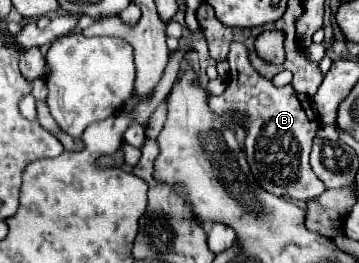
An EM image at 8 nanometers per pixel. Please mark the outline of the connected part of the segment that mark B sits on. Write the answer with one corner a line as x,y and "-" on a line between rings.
232,42
228,52
228,86
224,94
210,96
210,108
216,114
230,114
230,112
246,112
248,114
248,134
246,134
246,154
248,164
252,168
254,178
260,186
274,196
310,202
318,198
326,186
316,178
314,170
310,168
310,144
318,130
318,118
310,108
310,98
298,94
288,84
286,88
276,88
270,80
260,76
256,68
250,64
248,50
240,46
240,42

